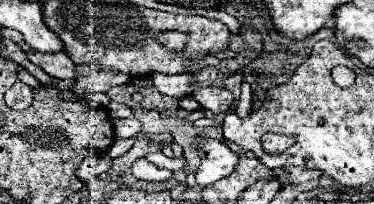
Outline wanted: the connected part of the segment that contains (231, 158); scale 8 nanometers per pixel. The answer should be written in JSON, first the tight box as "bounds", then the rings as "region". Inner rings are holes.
{"bounds":[194,138,238,186],"region":[[[196,138],[194,140],[200,148],[202,164],[196,172],[196,182],[200,186],[214,184],[220,178],[226,178],[230,172],[234,172],[238,164],[238,154],[230,150],[226,144],[212,140],[212,138]]]}

